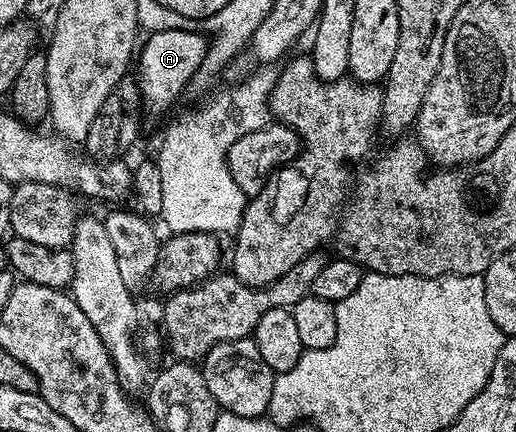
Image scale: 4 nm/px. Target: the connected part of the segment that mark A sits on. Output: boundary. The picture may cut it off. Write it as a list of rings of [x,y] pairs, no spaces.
[[[184,28],[154,30],[146,37],[149,38],[146,42],[144,39],[140,43],[139,53],[135,58],[135,81],[146,111],[163,113],[184,92],[185,85],[196,76],[201,62],[203,66],[207,58],[207,38],[202,34]]]

